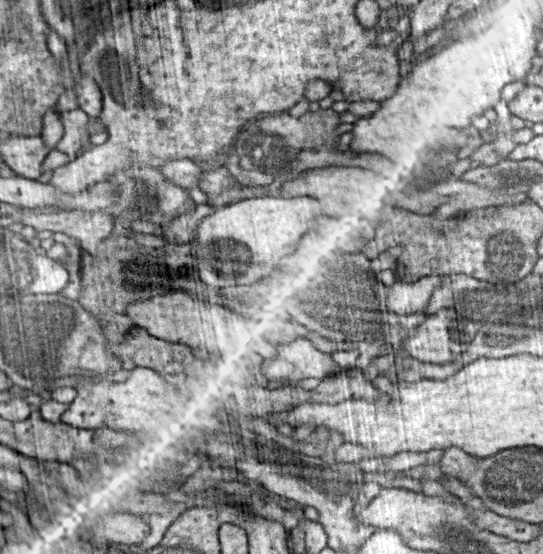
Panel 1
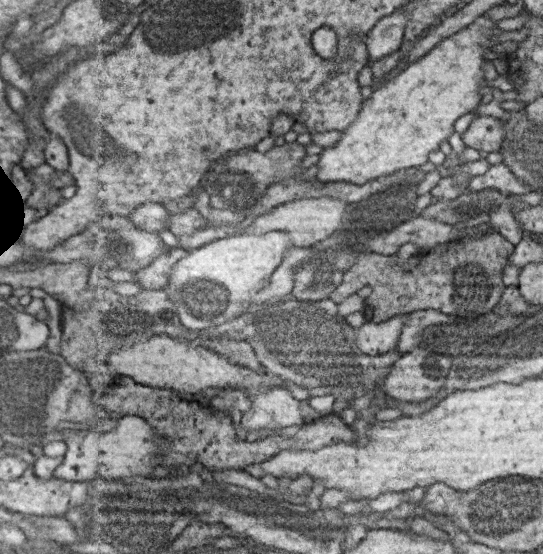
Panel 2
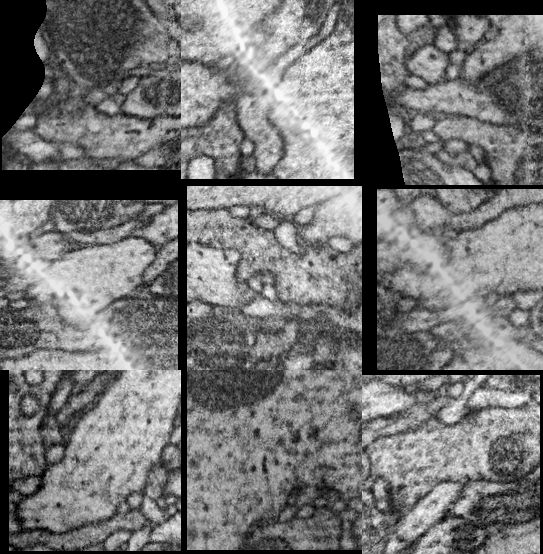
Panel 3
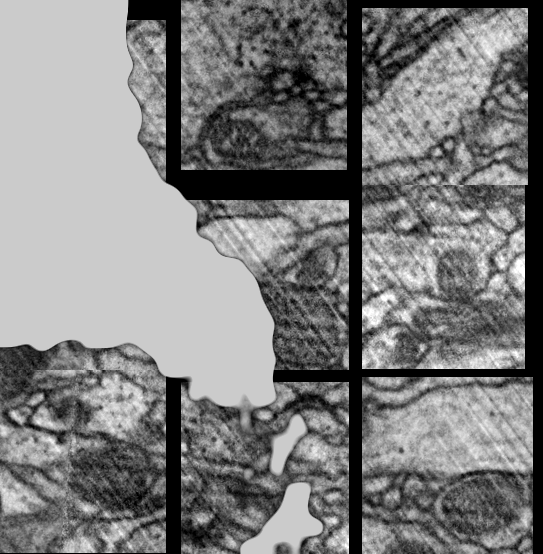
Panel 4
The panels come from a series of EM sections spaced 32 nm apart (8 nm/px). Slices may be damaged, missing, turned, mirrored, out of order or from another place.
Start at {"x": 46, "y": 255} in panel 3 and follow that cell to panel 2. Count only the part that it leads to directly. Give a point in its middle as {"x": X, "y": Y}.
{"x": 187, "y": 223}

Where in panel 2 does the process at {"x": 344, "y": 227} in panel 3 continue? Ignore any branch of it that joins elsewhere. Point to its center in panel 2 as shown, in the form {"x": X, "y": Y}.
{"x": 273, "y": 410}

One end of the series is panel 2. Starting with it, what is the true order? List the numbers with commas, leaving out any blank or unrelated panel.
2, 1, 4, 3

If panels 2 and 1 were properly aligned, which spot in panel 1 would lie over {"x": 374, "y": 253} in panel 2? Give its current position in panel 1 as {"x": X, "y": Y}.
{"x": 409, "y": 212}

